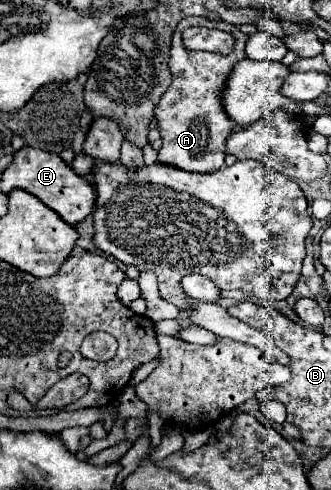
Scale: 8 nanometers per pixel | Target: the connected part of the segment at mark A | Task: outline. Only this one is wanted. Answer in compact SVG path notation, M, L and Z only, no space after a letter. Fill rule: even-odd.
M185 17L177 25L173 43L171 43L171 59L169 59L169 71L173 75L173 81L167 87L165 95L161 95L161 101L155 107L155 125L163 139L163 145L157 157L159 163L165 163L189 173L215 173L223 167L225 141L231 135L231 129L235 127L235 123L223 111L221 91L235 63L247 57L245 43L247 43L247 35L241 33L231 23L209 21L205 17ZM187 27L209 27L209 29L227 31L237 39L235 47L229 55L215 55L211 51L189 51L181 41L181 33Z

